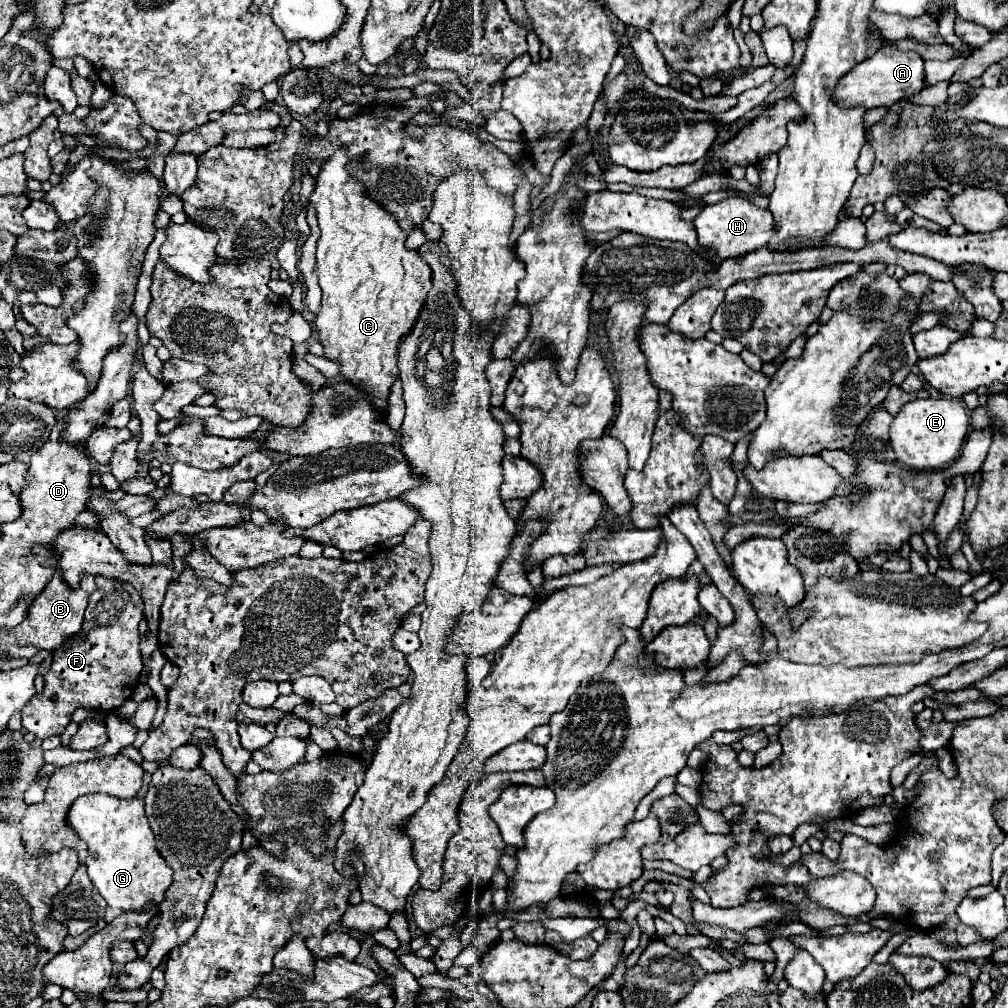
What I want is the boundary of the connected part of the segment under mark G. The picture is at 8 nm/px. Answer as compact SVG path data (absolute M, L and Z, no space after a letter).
M84 794L72 804L68 824L88 844L88 876L108 902L104 920L110 924L124 912L160 906L172 884L172 868L156 848L156 836L144 812L142 798L116 798L108 794Z

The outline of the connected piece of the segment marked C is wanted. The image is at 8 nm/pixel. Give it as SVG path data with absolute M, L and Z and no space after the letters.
M338 148L322 166L316 190L310 196L316 206L316 218L322 232L316 246L316 274L322 288L322 306L314 324L324 346L324 356L342 364L342 378L364 384L372 402L378 408L386 408L392 382L398 376L398 344L400 338L412 330L430 290L430 268L416 250L406 248L408 234L398 224L398 218L368 196L364 182L356 180L346 170L348 164L354 164L352 156L348 156L348 148Z

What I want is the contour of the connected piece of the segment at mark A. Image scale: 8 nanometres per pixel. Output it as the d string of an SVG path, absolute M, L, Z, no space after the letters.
M884 44L868 60L860 62L840 84L836 84L836 100L850 108L852 104L864 104L866 108L892 106L896 100L908 100L926 88L924 60L916 52L902 52L894 44Z

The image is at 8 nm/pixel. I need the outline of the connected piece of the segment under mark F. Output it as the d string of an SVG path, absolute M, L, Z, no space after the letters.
M96 576L96 590L92 592L84 616L84 624L80 634L68 638L58 650L54 650L54 662L52 668L48 670L44 692L36 694L28 706L22 712L22 728L26 732L32 732L36 738L46 740L50 736L60 736L64 728L70 724L72 714L76 708L90 708L90 710L102 710L102 712L112 712L120 708L136 690L138 676L142 672L142 658L140 658L140 630L138 624L144 616L142 612L144 600L140 592L122 580L112 580L104 576Z

